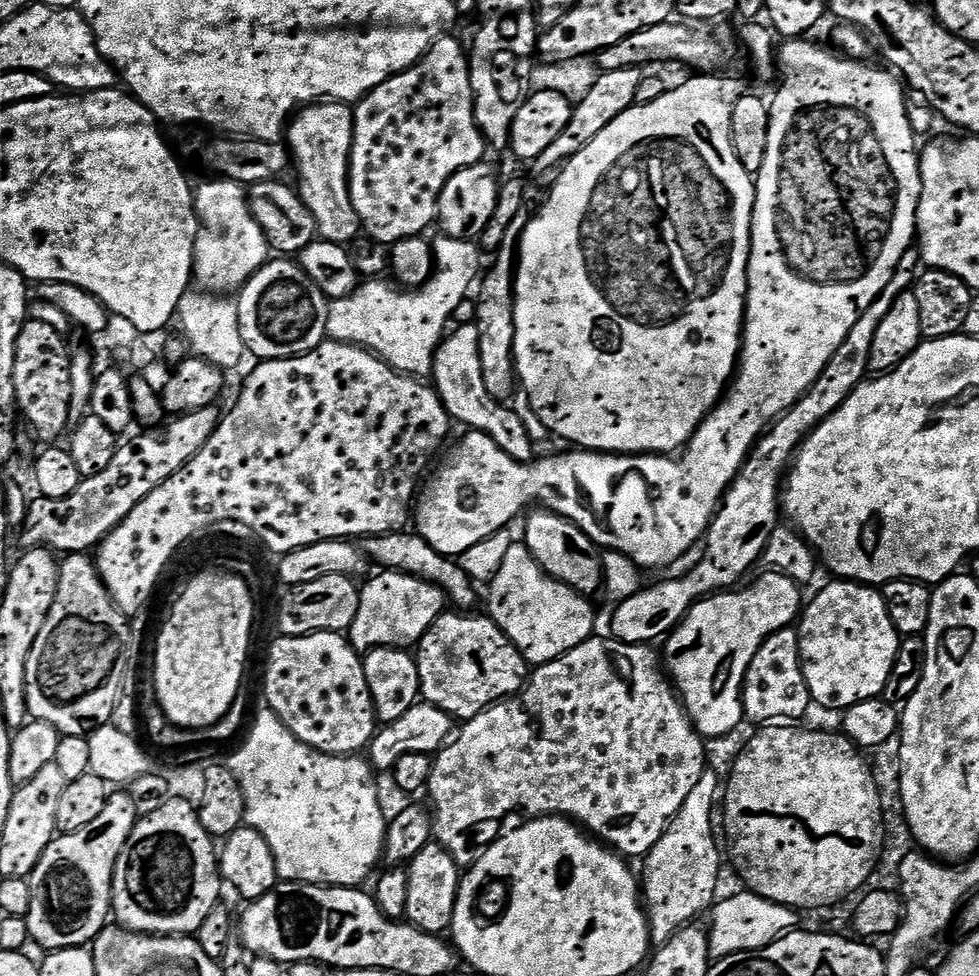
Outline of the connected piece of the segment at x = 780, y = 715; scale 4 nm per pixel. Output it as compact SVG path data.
M789 626L770 634L766 642L758 646L758 654L754 654L750 670L746 670L740 699L744 704L745 717L749 721L757 720L760 726L769 722L796 722L804 717L806 706L810 706L812 699L800 661L799 631Z

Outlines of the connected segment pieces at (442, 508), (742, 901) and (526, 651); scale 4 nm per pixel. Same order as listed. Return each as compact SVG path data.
M797 38L784 40L778 48L778 72L784 81L776 92L776 97L770 100L770 138L766 138L766 162L762 162L762 170L755 173L756 201L752 211L752 249L748 259L748 297L744 307L744 338L740 345L740 358L735 377L728 390L717 404L716 409L708 415L698 426L698 430L690 438L687 446L673 458L668 454L609 454L607 452L589 452L587 450L568 450L561 456L544 456L533 458L527 462L510 458L486 434L465 431L456 452L448 456L448 461L436 472L432 481L427 481L426 487L419 493L414 504L415 531L438 554L459 558L470 546L478 546L486 538L493 536L498 530L509 527L512 520L519 521L533 506L556 512L574 522L590 537L601 549L621 552L628 556L641 569L660 568L663 564L672 564L679 556L684 556L692 547L699 545L705 539L706 533L716 511L720 509L720 502L740 468L746 462L748 453L756 445L762 433L765 432L772 421L777 420L826 370L826 362L834 358L838 346L846 342L846 334L850 334L854 322L862 318L862 310L870 307L870 302L886 290L890 278L896 272L896 267L902 262L902 254L906 254L913 247L916 235L916 211L920 205L922 182L920 181L920 157L918 144L916 148L916 132L912 129L912 120L908 117L908 104L904 101L906 88L903 83L887 67L875 68L863 59L851 59L835 51L827 52L820 44L811 44L811 39Z
M740 890L737 896L728 896L723 900L724 897L710 912L712 924L708 928L708 949L713 958L757 952L797 927L797 909L775 904L753 892Z
M523 542L510 546L502 566L498 566L498 574L487 585L488 608L487 615L499 626L514 642L514 646L524 655L529 665L545 664L586 642L593 635L592 627L596 624L596 616L592 613L593 601L589 597L576 592L568 584L548 576L540 567L530 550Z

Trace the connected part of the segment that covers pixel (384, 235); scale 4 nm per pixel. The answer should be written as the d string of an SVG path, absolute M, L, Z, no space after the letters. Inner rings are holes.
M449 34L441 35L440 39L428 47L428 52L417 64L399 72L396 76L392 76L386 82L382 82L382 86L378 86L374 90L370 90L370 94L364 97L355 105L354 130L353 130L353 148L352 156L349 158L349 194L353 200L354 210L360 219L363 231L369 237L376 240L380 244L393 246L400 240L419 237L424 234L428 227L437 223L438 217L438 198L442 194L442 190L446 186L446 182L450 182L450 178L458 170L462 170L466 166L474 166L481 163L485 159L486 145L484 135L478 130L476 119L474 118L474 94L472 93L472 83L470 82L470 56L464 48Z

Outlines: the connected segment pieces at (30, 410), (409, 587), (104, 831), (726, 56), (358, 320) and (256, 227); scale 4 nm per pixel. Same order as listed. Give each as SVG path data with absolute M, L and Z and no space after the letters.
M29 319L18 334L14 358L14 394L19 415L32 427L41 445L52 446L60 435L69 431L70 425L70 366L72 352L65 337L46 322Z
M380 570L373 580L365 579L360 588L358 614L346 635L361 654L375 648L411 649L419 644L426 630L446 611L446 597L437 584L420 580L399 570Z
M116 790L109 795L106 807L94 822L82 826L82 830L57 835L50 846L46 846L28 880L30 910L26 919L33 945L41 944L44 950L82 948L96 939L109 923L114 866L137 819L136 800L131 791Z
M669 22L650 26L622 38L614 46L606 46L595 53L594 63L601 73L618 71L623 68L647 69L647 64L668 64L677 60L680 64L689 64L692 70L699 70L704 74L716 74L736 56L738 48L737 33L732 30L728 22Z
M446 235L439 239L440 249L437 247L434 252L435 271L415 290L405 290L395 283L387 284L384 278L368 278L352 295L331 301L328 336L343 344L359 344L361 348L375 352L406 376L431 377L436 350L453 323L452 315L458 304L470 296L482 272L482 252L473 241Z
M208 178L212 180L208 180L205 182L201 188L197 187L195 189L194 195L196 198L196 215L200 218L200 226L201 230L199 235L196 238L196 249L194 250L194 280L198 285L201 284L201 289L207 290L212 294L232 294L237 290L244 287L245 282L249 280L249 278L258 271L263 264L267 264L270 259L270 247L268 245L267 234L264 232L262 226L258 224L255 220L254 214L251 212L251 206L249 204L249 193L246 191L245 185L236 184L232 180L226 180L223 178Z

